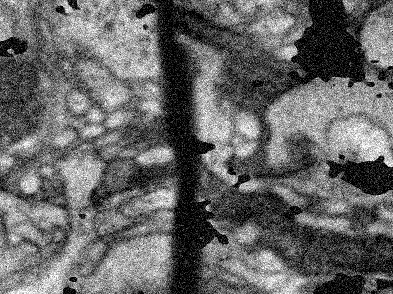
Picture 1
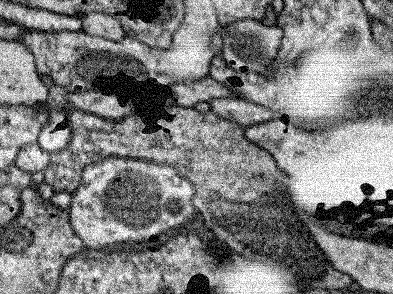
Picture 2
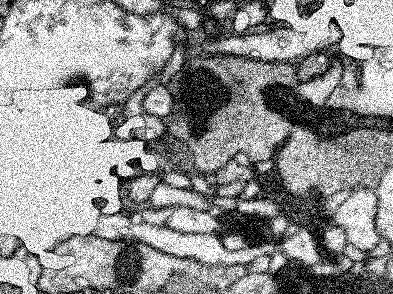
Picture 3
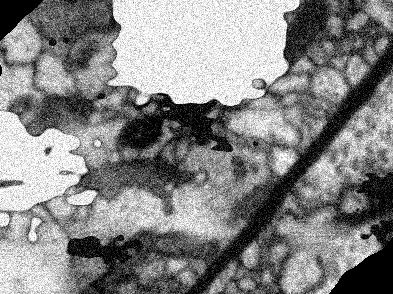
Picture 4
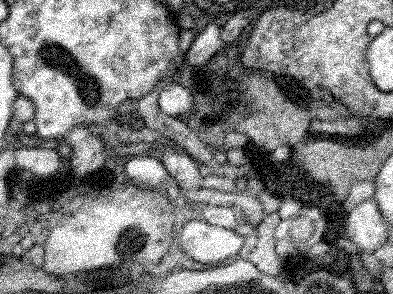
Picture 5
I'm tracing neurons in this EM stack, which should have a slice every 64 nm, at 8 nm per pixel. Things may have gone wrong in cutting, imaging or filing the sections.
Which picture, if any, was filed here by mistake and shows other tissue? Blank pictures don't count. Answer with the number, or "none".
2

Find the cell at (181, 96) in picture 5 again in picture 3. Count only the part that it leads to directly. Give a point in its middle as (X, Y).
(159, 103)

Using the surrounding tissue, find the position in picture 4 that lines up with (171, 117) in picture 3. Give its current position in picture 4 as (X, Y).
(273, 159)

